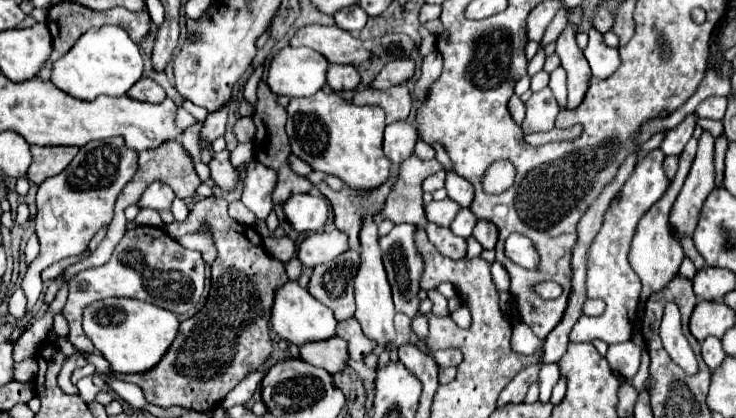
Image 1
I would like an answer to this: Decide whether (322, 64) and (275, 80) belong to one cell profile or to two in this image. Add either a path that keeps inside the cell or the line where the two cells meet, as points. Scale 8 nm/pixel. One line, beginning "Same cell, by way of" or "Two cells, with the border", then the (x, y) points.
Same cell, by way of (298, 69)

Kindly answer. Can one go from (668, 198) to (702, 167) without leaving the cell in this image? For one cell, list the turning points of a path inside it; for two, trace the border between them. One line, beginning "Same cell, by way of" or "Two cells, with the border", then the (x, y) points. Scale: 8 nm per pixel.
Two cells, with the border (681, 238), (673, 232), (673, 227), (670, 223), (670, 213), (694, 162), (697, 153), (697, 140)

